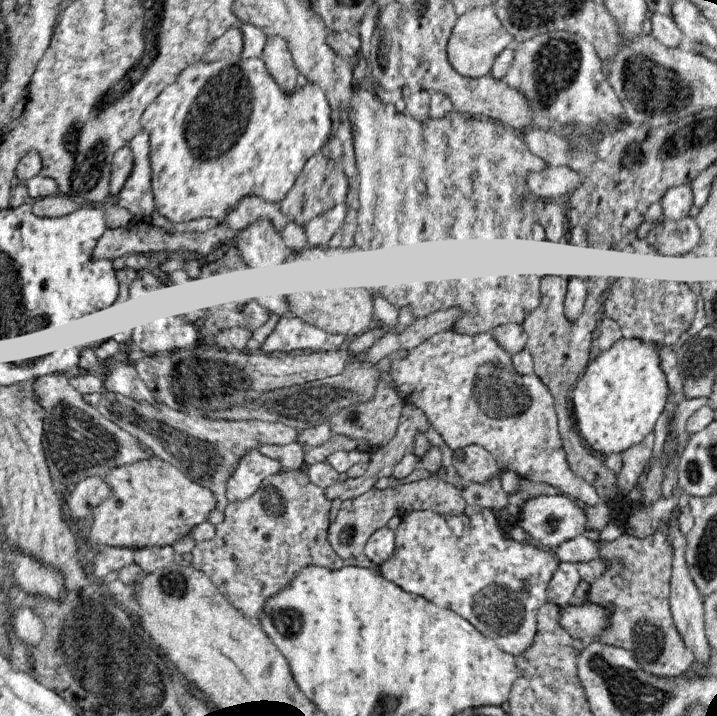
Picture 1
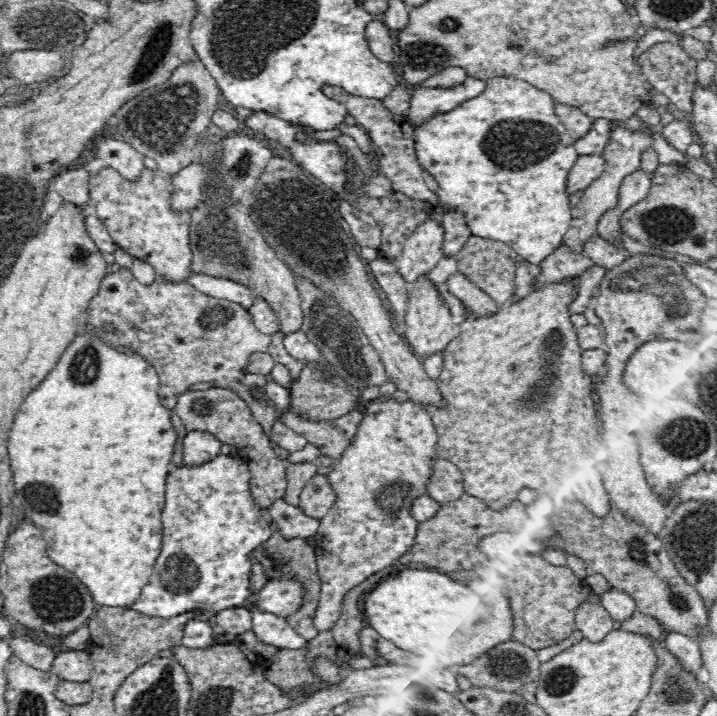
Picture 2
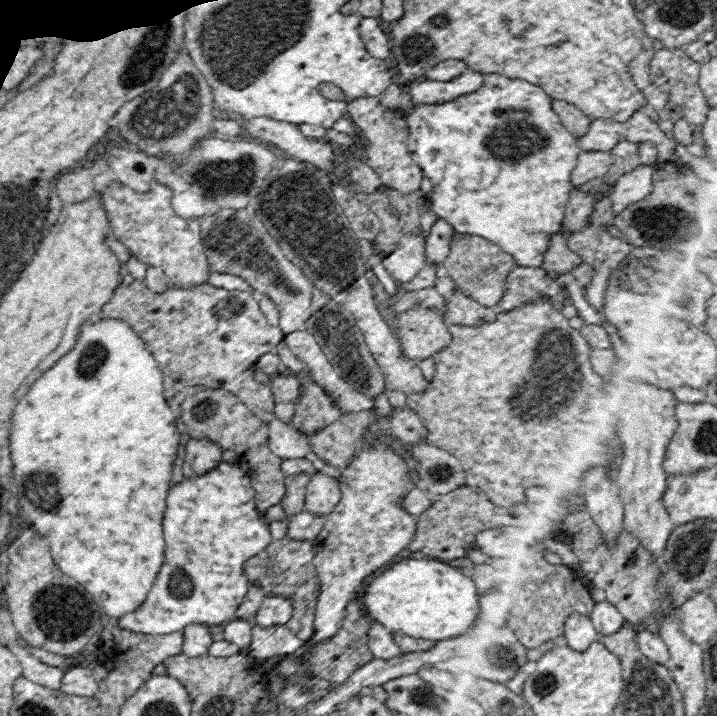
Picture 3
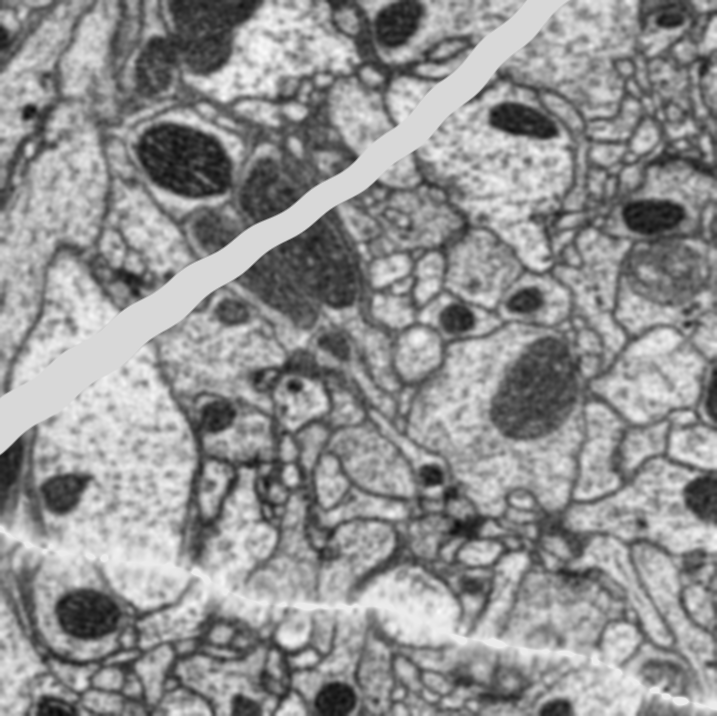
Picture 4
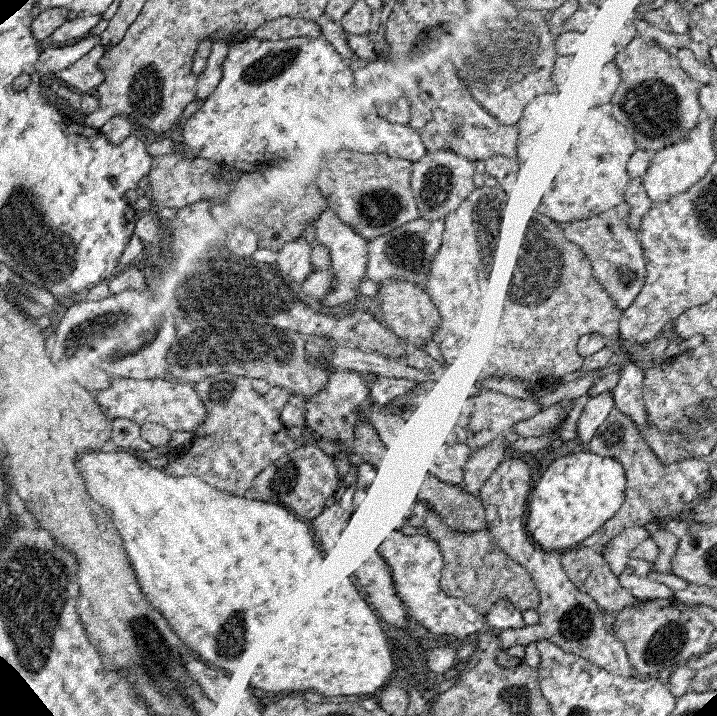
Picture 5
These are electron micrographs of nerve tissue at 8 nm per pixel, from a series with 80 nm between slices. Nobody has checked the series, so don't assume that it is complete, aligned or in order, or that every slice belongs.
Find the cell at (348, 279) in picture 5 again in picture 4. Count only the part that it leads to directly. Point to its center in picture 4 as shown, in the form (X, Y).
(429, 270)

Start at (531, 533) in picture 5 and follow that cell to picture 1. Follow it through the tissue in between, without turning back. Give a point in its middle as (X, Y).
(618, 399)

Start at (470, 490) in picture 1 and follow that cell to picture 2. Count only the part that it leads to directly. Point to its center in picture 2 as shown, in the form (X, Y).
(293, 523)

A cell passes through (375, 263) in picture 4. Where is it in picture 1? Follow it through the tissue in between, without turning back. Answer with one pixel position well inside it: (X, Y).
(261, 246)

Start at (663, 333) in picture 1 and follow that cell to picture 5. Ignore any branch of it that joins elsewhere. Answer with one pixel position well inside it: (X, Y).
(689, 394)

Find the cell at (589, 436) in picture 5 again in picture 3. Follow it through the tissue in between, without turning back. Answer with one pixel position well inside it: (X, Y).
(504, 542)

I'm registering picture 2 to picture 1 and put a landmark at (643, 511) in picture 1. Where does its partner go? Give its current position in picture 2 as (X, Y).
(331, 668)

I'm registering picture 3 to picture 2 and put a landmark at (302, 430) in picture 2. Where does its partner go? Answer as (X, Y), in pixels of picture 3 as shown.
(304, 432)

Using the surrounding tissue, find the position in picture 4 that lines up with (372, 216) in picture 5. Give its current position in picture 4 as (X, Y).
(458, 284)

